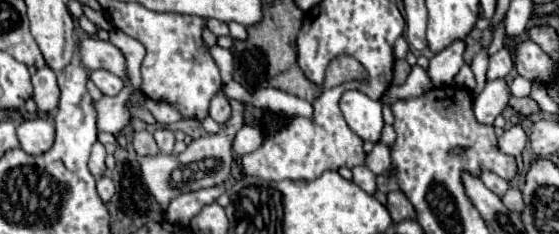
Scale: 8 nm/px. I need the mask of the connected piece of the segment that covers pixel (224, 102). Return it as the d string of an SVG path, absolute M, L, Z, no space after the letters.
M219 89L215 93L215 97L211 99L211 107L209 107L209 115L217 121L217 123L225 123L231 117L231 103L227 99L227 95Z

